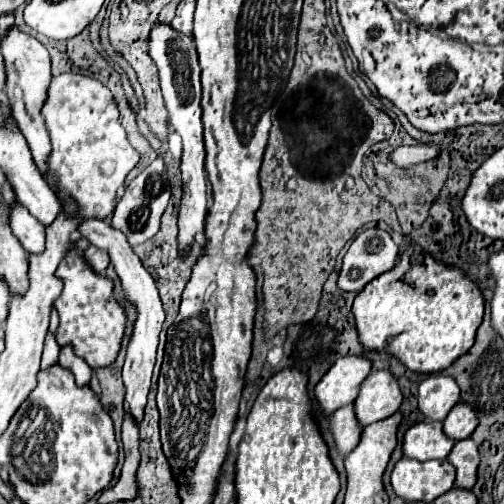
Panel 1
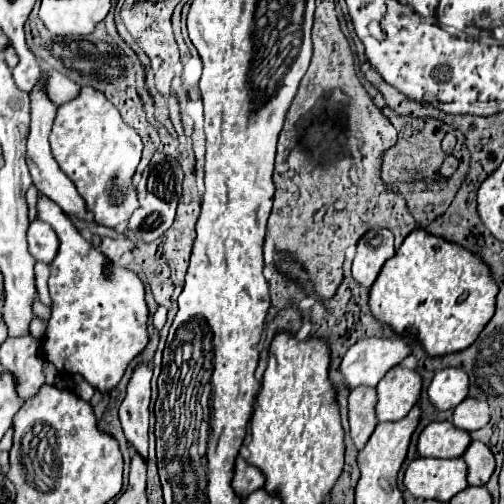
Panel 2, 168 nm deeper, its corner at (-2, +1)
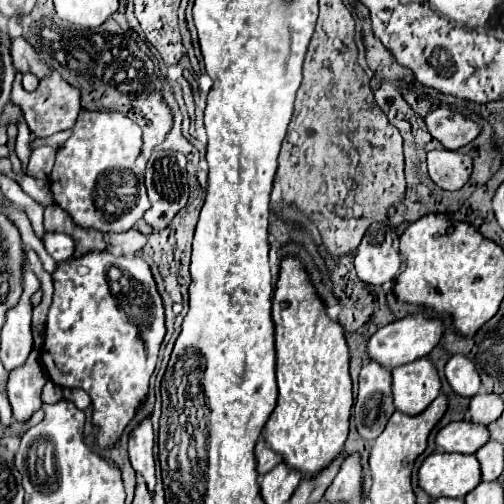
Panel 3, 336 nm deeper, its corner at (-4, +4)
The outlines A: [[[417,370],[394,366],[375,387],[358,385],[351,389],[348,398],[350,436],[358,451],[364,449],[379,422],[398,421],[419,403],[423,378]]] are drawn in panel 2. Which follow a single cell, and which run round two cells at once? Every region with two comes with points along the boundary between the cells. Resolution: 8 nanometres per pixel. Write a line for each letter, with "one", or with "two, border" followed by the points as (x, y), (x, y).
A: two, border (375, 387), (376, 402), (374, 406), (376, 418), (379, 421)

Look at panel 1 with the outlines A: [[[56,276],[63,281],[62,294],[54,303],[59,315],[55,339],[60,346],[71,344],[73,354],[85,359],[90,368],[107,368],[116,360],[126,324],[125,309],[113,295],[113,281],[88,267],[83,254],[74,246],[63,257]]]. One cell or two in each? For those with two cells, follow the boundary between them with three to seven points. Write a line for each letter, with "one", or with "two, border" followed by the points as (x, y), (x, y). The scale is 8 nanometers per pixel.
A: one

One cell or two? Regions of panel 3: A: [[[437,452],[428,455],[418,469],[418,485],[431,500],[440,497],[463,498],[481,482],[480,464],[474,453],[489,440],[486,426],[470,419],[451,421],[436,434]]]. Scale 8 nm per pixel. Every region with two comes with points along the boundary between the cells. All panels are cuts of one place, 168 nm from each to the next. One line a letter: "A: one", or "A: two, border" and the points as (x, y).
A: two, border (438, 451), (456, 453), (473, 454)

